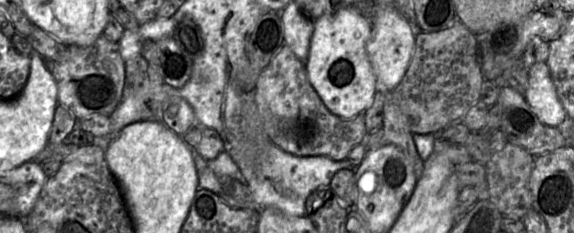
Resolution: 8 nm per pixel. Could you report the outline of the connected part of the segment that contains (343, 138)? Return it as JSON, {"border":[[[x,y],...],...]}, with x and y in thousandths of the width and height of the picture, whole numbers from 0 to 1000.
{"border":[[[495,189],[470,270],[451,313],[441,403],[456,532],[469,597],[488,639],[517,670],[566,670],[580,687],[599,687],[608,648],[629,618],[638,588],[634,485],[598,511],[568,459],[542,365],[530,270]]]}

